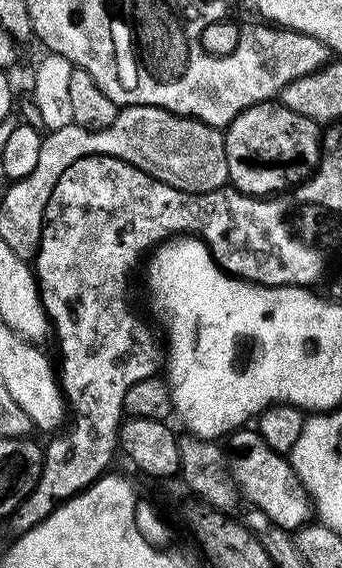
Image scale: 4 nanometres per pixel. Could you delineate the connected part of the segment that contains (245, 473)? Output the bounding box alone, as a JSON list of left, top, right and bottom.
[226,427,314,531]

